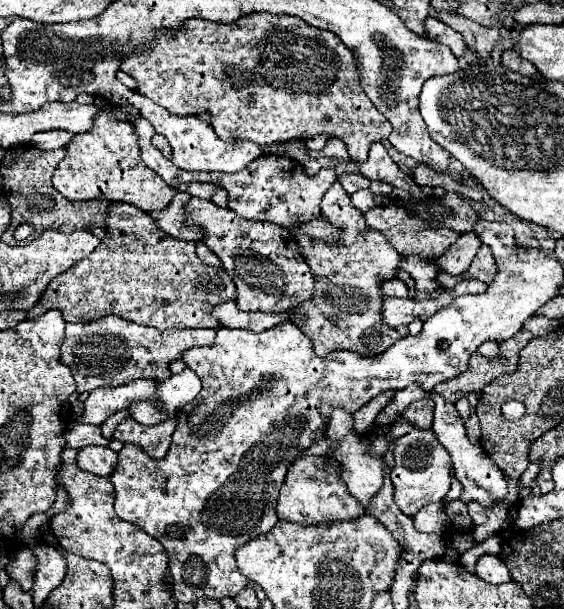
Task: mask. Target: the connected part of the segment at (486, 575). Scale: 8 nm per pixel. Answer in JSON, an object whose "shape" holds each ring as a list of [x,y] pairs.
{"shape":[[[482,554],[476,564],[476,576],[486,582],[506,582],[510,578],[510,572],[498,555]]]}

